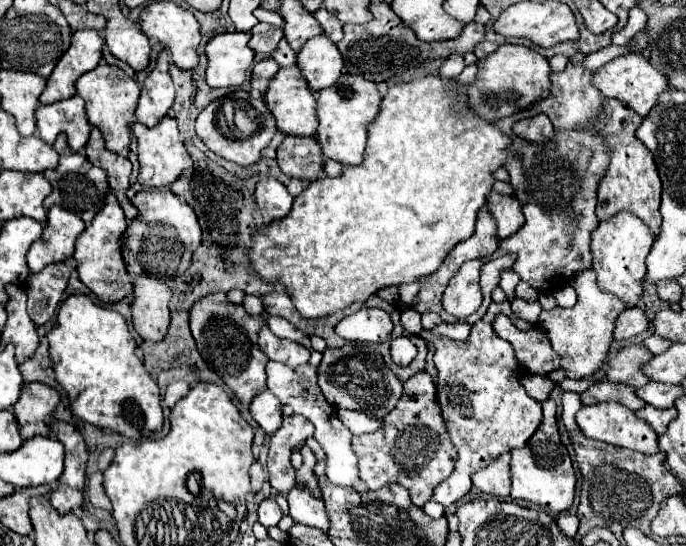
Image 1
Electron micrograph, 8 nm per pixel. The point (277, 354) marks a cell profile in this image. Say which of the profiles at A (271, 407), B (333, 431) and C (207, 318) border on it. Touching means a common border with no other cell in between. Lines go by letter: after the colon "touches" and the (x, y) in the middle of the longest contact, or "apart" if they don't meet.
A: apart
B: touches (286, 364)
C: touches (259, 345)

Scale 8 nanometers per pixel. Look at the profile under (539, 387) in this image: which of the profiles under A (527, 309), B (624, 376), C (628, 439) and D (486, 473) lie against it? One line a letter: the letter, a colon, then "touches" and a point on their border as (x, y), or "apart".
A: apart
B: apart
C: apart
D: apart

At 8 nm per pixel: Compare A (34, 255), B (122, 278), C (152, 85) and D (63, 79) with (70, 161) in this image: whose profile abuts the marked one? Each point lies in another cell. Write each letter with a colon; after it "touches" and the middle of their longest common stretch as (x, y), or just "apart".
A: touches (70, 211)
B: touches (101, 209)
C: apart
D: apart

